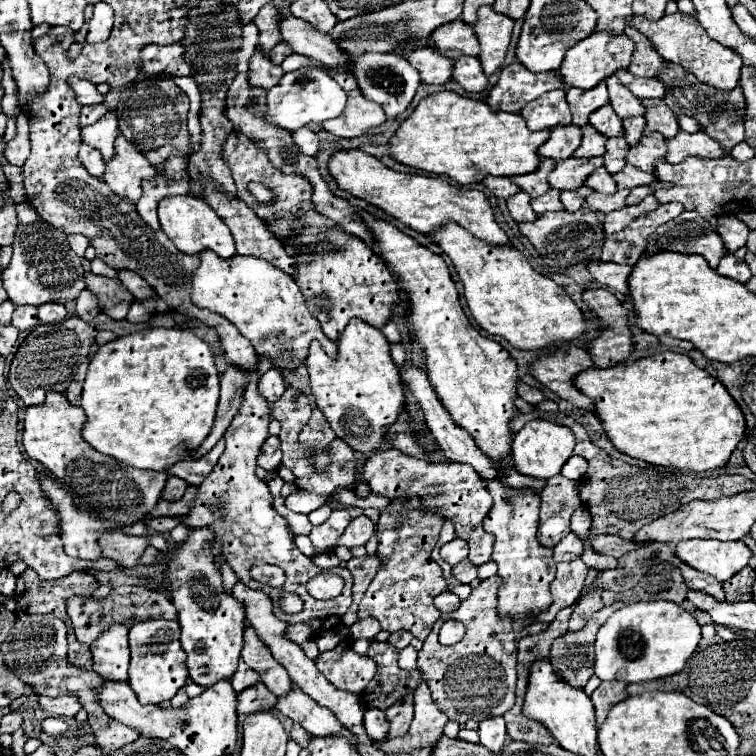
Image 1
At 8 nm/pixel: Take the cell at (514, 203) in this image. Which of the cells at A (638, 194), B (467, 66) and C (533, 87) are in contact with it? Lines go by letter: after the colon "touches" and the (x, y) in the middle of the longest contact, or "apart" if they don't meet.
A: apart
B: apart
C: apart

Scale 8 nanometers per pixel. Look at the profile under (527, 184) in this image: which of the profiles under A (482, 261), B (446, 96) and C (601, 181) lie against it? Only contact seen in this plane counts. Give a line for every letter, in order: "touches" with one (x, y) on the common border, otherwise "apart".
A: apart
B: touches (530, 172)
C: apart

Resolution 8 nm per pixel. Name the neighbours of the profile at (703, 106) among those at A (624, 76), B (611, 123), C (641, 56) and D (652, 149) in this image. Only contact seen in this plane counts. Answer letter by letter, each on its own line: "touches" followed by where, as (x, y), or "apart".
A: touches (663, 84)
B: apart
C: touches (661, 70)
D: apart

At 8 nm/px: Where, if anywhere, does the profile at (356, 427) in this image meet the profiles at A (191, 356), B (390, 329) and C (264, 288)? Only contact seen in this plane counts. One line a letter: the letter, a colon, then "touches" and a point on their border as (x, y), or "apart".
A: apart
B: touches (384, 336)
C: touches (322, 349)

